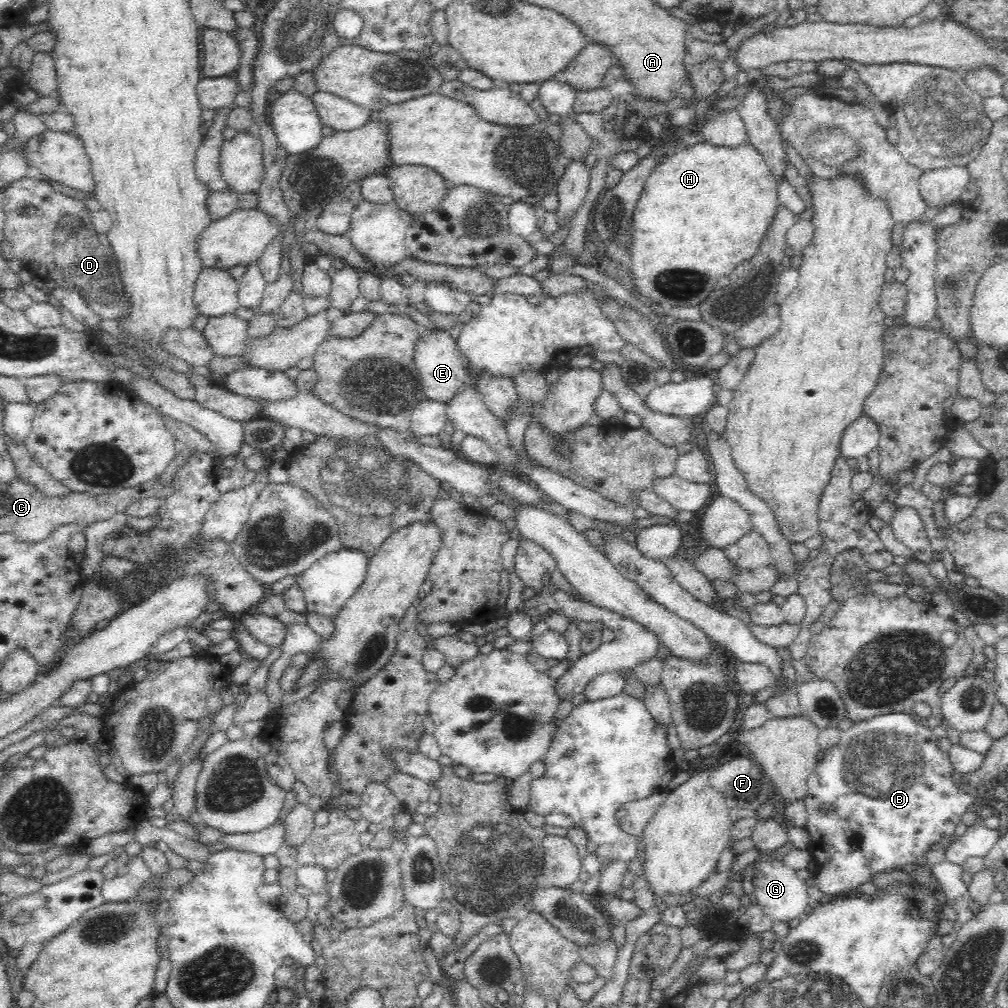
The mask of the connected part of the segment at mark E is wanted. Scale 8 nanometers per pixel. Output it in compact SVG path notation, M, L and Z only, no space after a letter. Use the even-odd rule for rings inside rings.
M432 328L424 330L414 344L414 362L421 379L421 388L428 399L448 403L467 380L464 357L457 346L457 339L448 330Z

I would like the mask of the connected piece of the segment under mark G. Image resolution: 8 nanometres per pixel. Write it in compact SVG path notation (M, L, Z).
M776 858L774 860L762 860L755 866L758 872L754 878L754 893L751 900L760 905L764 914L770 916L775 922L786 923L805 916L810 897L805 882L797 878L795 871L784 866Z

